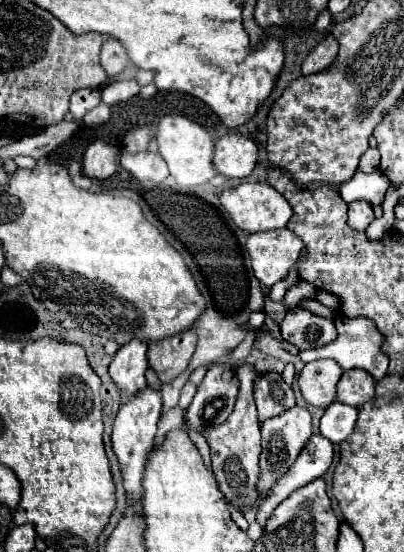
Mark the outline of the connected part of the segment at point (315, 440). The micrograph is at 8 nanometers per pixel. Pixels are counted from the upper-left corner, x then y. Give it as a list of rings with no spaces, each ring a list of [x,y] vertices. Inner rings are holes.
[[[313,434],[305,444],[305,450],[301,450],[297,460],[293,462],[293,468],[289,468],[287,474],[275,482],[273,490],[269,492],[269,498],[265,498],[265,502],[261,504],[261,510],[257,512],[257,524],[263,528],[281,500],[285,500],[293,490],[305,486],[307,482],[321,478],[331,466],[331,460],[333,444],[325,436]]]

